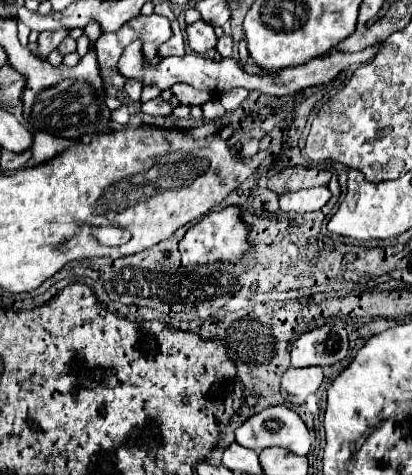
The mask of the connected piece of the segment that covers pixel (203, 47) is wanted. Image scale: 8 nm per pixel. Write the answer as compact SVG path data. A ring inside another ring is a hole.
M197 20L197 22L187 26L187 38L189 38L191 50L201 54L201 56L211 54L215 44L217 44L217 36L213 32L213 26L203 22L203 20Z

